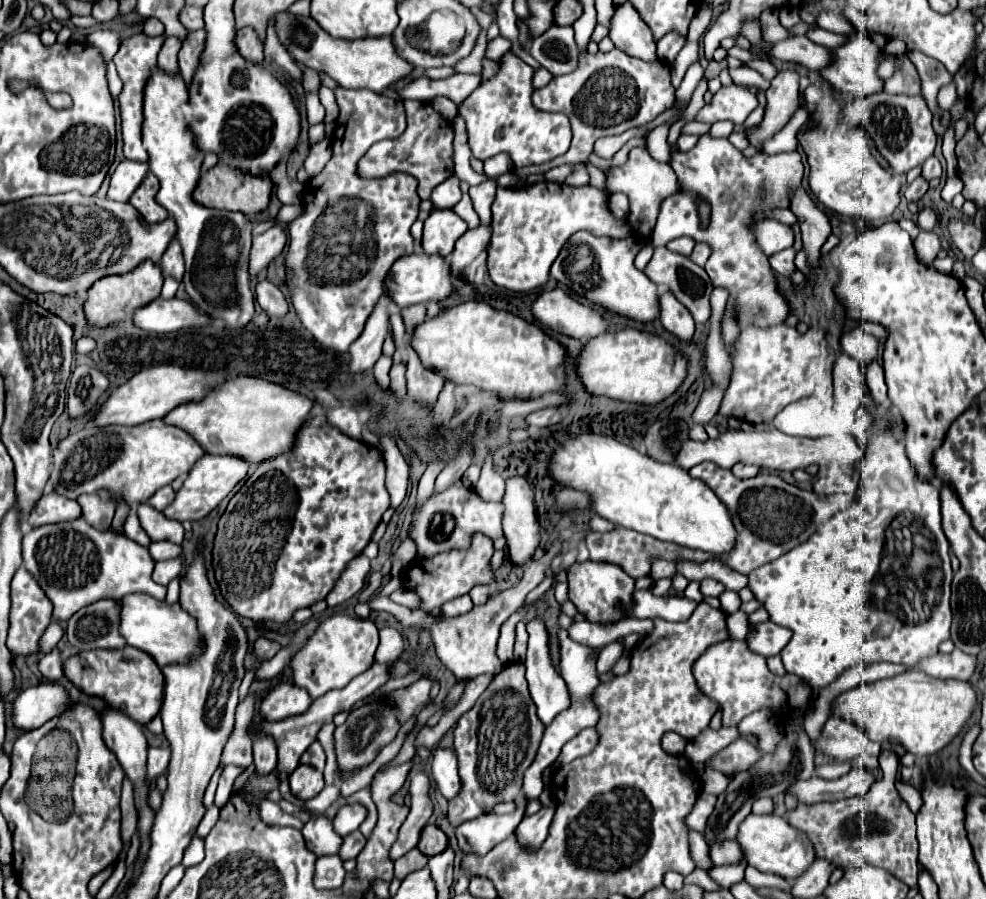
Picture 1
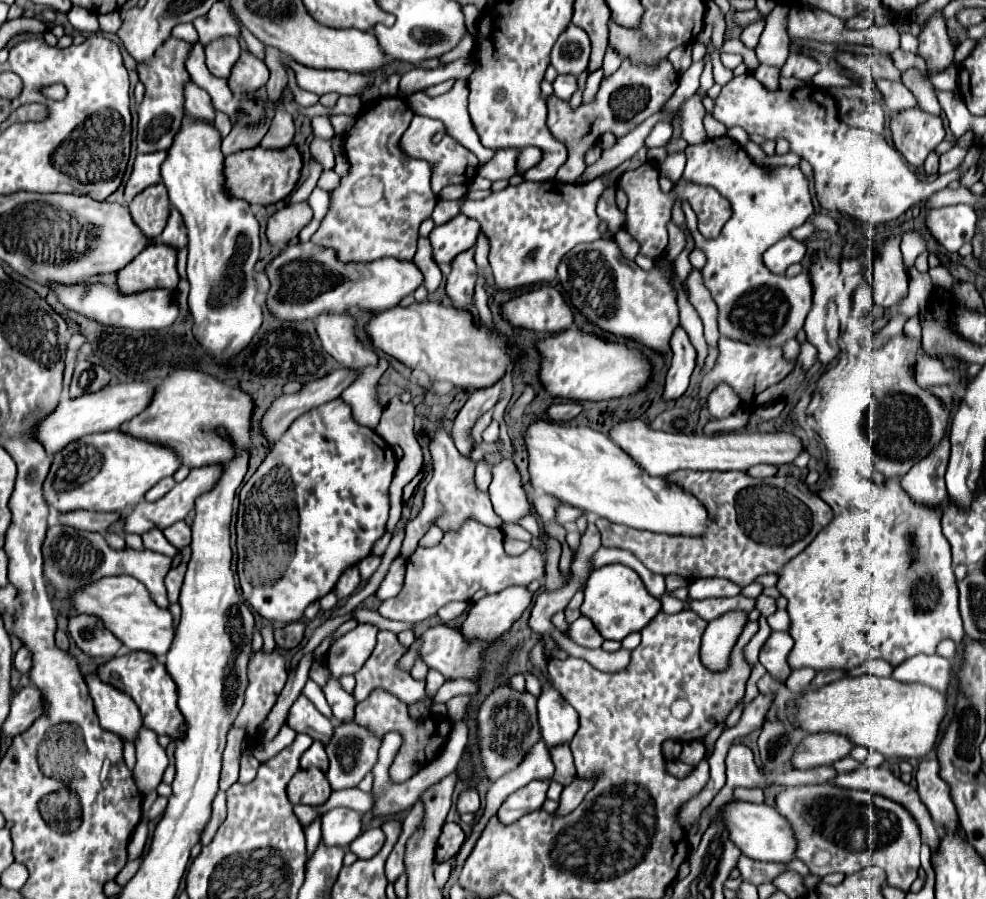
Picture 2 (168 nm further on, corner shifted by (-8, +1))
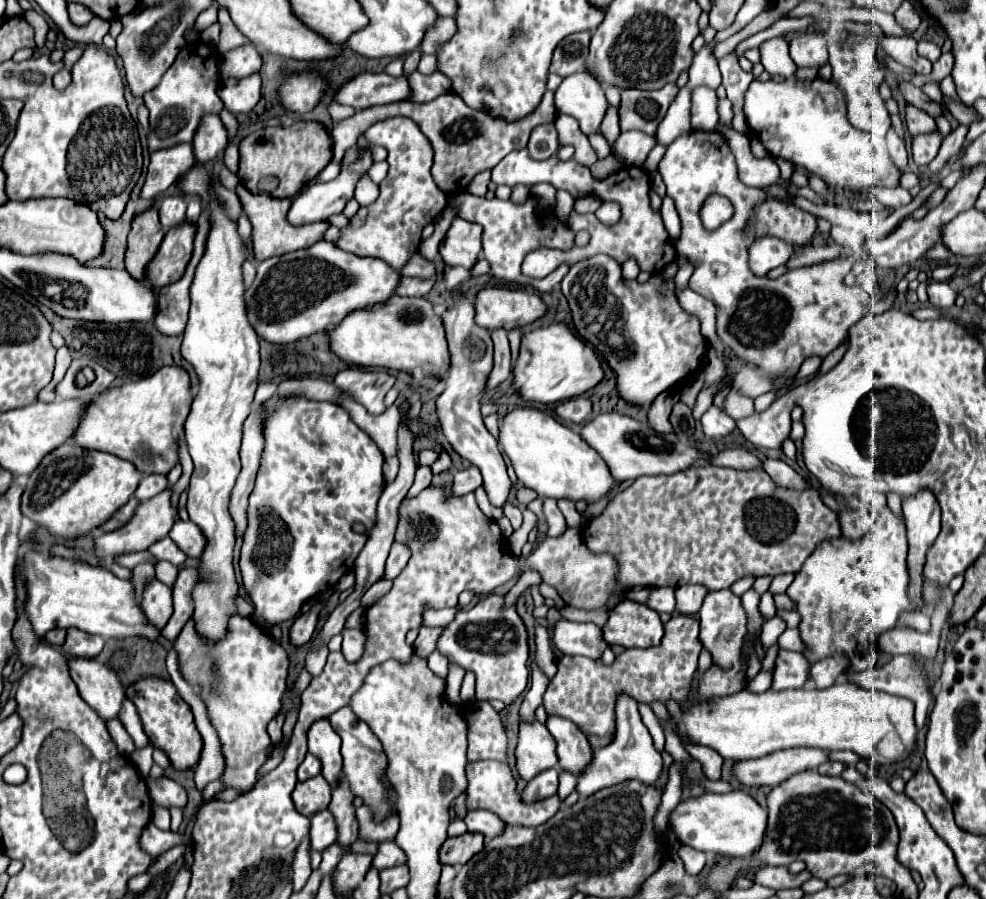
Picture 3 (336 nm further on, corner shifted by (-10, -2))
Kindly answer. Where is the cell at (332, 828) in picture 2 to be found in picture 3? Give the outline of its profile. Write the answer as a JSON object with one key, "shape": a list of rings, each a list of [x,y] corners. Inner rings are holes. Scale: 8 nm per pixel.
{"shape":[[[328,810],[316,812],[310,818],[310,846],[318,852],[326,850],[336,840],[336,824]]]}

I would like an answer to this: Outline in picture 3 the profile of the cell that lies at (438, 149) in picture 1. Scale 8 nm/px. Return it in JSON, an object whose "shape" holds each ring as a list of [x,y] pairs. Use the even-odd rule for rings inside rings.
{"shape":[[[546,90],[542,96],[540,104],[536,110],[532,110],[528,116],[508,122],[506,118],[494,118],[494,116],[484,116],[484,110],[474,110],[460,100],[454,92],[446,92],[430,102],[392,102],[392,104],[377,105],[360,112],[356,112],[352,118],[342,120],[334,130],[332,130],[332,152],[334,152],[334,162],[342,162],[346,150],[356,144],[356,134],[368,130],[370,126],[380,120],[385,120],[393,116],[408,116],[412,118],[424,136],[432,142],[434,146],[434,182],[438,188],[446,194],[458,194],[464,192],[464,186],[470,184],[470,180],[484,172],[492,170],[506,154],[512,150],[526,148],[530,132],[540,126],[556,120],[556,106],[554,106],[554,92]]]}

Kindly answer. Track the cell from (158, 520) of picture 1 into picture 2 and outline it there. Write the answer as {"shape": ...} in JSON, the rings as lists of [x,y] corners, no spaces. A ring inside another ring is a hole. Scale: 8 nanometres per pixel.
{"shape":[[[178,521],[170,527],[166,527],[162,533],[176,549],[182,549],[182,547],[190,545],[190,527],[184,521]]]}

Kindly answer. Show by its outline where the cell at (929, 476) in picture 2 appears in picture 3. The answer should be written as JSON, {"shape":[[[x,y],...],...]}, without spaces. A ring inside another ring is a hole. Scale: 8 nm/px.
{"shape":[[[918,492],[912,498],[902,500],[904,508],[904,524],[908,534],[908,596],[914,602],[916,610],[920,610],[922,604],[922,566],[928,548],[932,546],[932,540],[936,540],[940,532],[940,508],[936,504],[936,498],[930,492]]]}

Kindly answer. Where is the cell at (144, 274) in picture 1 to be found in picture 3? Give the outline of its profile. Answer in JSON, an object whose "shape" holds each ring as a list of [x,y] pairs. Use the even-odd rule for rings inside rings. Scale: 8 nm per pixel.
{"shape":[[[188,220],[166,232],[158,256],[146,268],[146,280],[154,288],[162,288],[180,280],[180,276],[188,266],[188,260],[192,258],[194,236],[196,226],[190,224]]]}

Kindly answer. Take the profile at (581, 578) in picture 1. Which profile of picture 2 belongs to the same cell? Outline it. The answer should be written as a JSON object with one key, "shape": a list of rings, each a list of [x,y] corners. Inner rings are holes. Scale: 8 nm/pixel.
{"shape":[[[604,565],[592,571],[592,575],[588,577],[580,611],[594,623],[604,639],[622,641],[626,635],[642,631],[650,623],[650,619],[660,611],[660,601],[646,591],[642,579],[638,577],[638,573],[634,573],[634,569],[626,565]]]}

